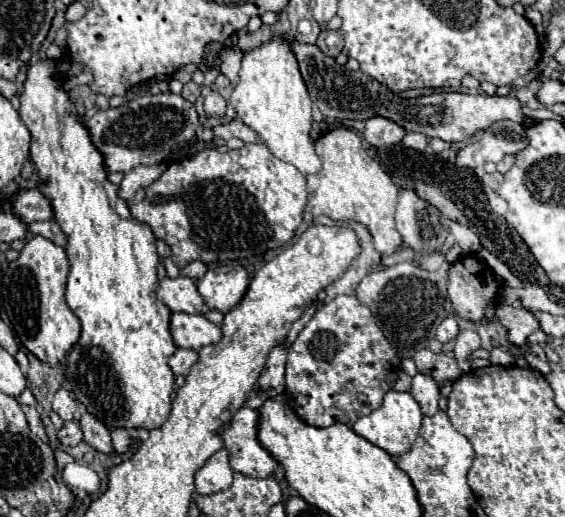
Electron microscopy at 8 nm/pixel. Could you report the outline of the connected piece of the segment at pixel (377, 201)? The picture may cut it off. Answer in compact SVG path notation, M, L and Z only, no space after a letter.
M345 127L333 129L317 139L315 149L323 161L323 169L317 175L307 177L307 211L311 215L323 213L333 221L363 223L373 237L375 251L379 251L383 257L399 251L403 245L403 239L395 227L395 205L399 197L399 187L381 169L381 165L367 155L359 135Z

